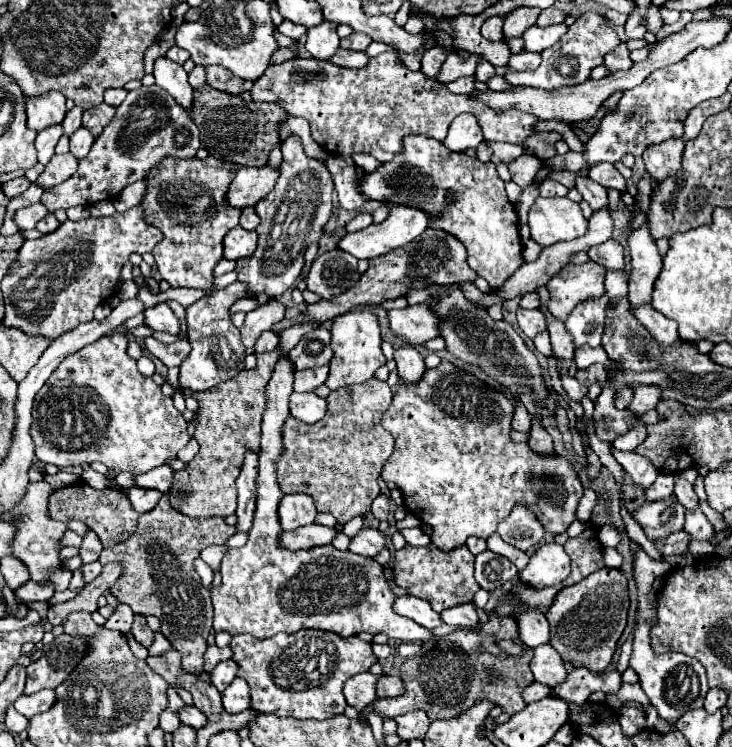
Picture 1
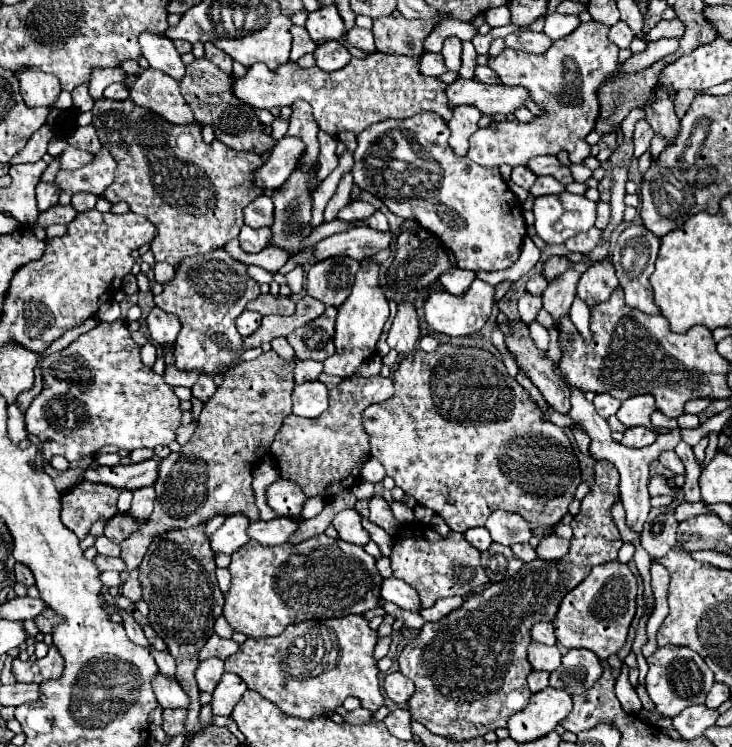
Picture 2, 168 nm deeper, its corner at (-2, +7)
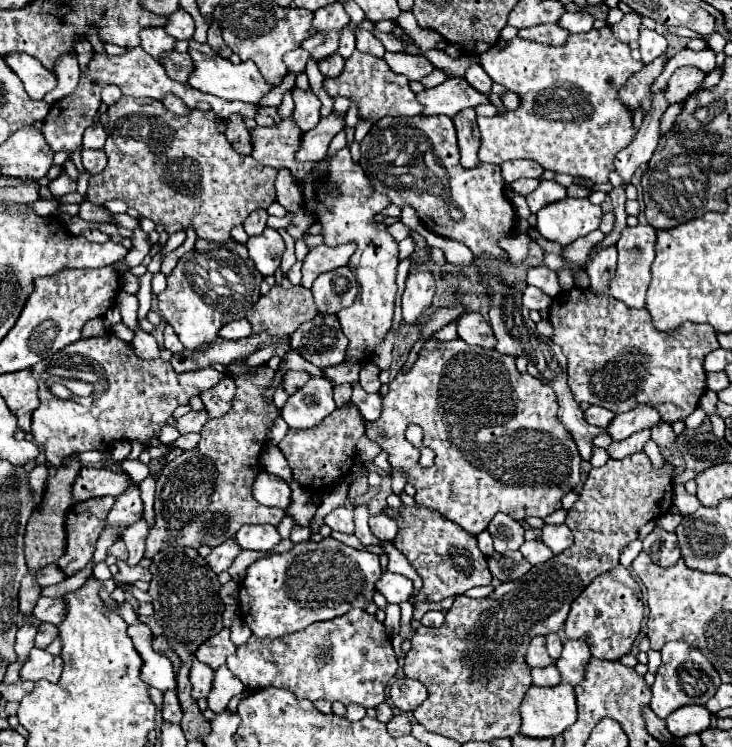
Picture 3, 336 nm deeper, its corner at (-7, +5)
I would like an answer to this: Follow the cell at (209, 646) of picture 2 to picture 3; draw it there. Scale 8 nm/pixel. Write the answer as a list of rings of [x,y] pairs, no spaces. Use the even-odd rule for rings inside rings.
[[[224,628],[224,630],[218,632],[216,636],[208,638],[208,640],[200,646],[200,650],[196,650],[196,658],[198,658],[200,662],[208,664],[210,668],[218,670],[218,668],[226,662],[226,658],[228,658],[230,654],[234,654],[234,652],[236,652],[236,646],[234,646],[234,642],[230,640],[230,630]]]

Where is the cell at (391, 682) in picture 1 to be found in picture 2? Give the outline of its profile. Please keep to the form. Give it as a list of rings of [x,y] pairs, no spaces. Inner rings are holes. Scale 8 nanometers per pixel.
[[[391,672],[385,676],[385,684],[383,684],[387,696],[397,702],[397,704],[405,704],[413,692],[415,692],[415,684],[413,680],[409,680],[407,676],[403,676],[401,672]]]

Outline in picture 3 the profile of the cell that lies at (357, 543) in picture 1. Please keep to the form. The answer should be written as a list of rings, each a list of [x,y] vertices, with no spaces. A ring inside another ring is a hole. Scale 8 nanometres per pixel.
[[[336,508],[332,510],[324,522],[336,530],[336,532],[344,532],[344,534],[354,534],[354,516],[352,516],[352,510],[348,508]]]

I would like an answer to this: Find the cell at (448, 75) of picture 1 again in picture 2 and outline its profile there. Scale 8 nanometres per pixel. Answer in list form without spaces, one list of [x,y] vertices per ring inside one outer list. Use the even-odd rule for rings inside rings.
[[[423,52],[421,54],[419,68],[421,68],[421,74],[425,74],[425,76],[439,76],[439,74],[447,72],[441,54],[433,54],[433,52]]]

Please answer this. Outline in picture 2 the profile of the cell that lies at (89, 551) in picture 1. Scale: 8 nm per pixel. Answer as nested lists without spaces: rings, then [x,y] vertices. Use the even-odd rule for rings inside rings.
[[[99,536],[97,540],[95,540],[95,548],[97,548],[97,552],[99,554],[103,554],[103,556],[119,556],[121,554],[121,546],[119,544],[113,544],[107,536]]]

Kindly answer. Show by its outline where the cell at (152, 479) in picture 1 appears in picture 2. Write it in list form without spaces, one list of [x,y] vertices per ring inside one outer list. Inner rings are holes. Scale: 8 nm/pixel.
[[[145,460],[139,464],[95,466],[95,468],[85,468],[83,480],[133,492],[143,486],[151,486],[157,480],[157,466],[159,464],[155,460]]]

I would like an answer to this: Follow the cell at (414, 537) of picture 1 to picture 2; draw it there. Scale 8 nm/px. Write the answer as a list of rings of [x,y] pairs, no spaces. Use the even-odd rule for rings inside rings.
[[[391,502],[391,510],[395,514],[395,518],[401,522],[401,524],[411,524],[413,522],[413,510],[407,508],[403,502]]]

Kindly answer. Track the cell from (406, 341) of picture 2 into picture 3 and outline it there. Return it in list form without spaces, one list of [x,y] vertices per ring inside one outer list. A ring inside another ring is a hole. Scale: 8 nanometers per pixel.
[[[414,264],[410,268],[406,290],[402,294],[402,318],[408,326],[418,324],[422,312],[432,306],[434,286],[434,276],[422,264]]]

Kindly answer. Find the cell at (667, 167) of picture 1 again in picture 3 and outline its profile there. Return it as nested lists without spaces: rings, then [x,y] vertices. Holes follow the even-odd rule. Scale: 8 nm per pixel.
[[[682,66],[678,68],[664,90],[664,98],[668,100],[668,104],[678,104],[684,102],[696,88],[698,84],[704,80],[706,74],[698,74],[698,70],[694,66]]]

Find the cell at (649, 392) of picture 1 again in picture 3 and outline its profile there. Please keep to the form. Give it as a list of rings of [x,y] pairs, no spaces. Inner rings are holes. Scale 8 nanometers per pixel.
[[[642,404],[628,412],[616,414],[614,422],[610,422],[608,426],[608,434],[612,436],[612,440],[624,440],[634,432],[640,432],[644,428],[654,428],[658,422],[660,422],[658,410],[654,410],[650,404]]]

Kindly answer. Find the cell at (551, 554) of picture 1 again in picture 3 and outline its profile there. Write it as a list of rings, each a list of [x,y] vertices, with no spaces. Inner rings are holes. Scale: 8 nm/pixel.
[[[556,524],[556,526],[544,526],[540,540],[554,552],[554,554],[562,554],[564,550],[568,550],[574,540],[572,540],[572,532],[566,524]]]

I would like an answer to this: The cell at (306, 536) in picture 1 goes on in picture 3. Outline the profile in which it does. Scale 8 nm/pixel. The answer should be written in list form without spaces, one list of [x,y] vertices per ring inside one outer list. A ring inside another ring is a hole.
[[[272,524],[242,526],[234,538],[238,540],[238,544],[244,550],[262,550],[262,552],[272,550],[282,540],[280,534],[278,534],[278,528],[272,526]]]

